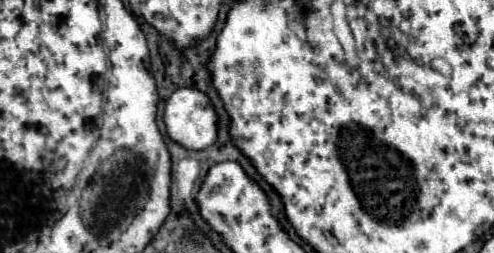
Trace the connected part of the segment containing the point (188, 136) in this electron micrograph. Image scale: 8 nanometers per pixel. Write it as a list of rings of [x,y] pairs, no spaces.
[[[179,88],[171,94],[171,98],[167,100],[165,106],[165,126],[167,126],[167,134],[181,144],[183,148],[189,150],[205,150],[211,144],[217,142],[217,112],[209,100],[207,94],[203,94],[197,88]]]

